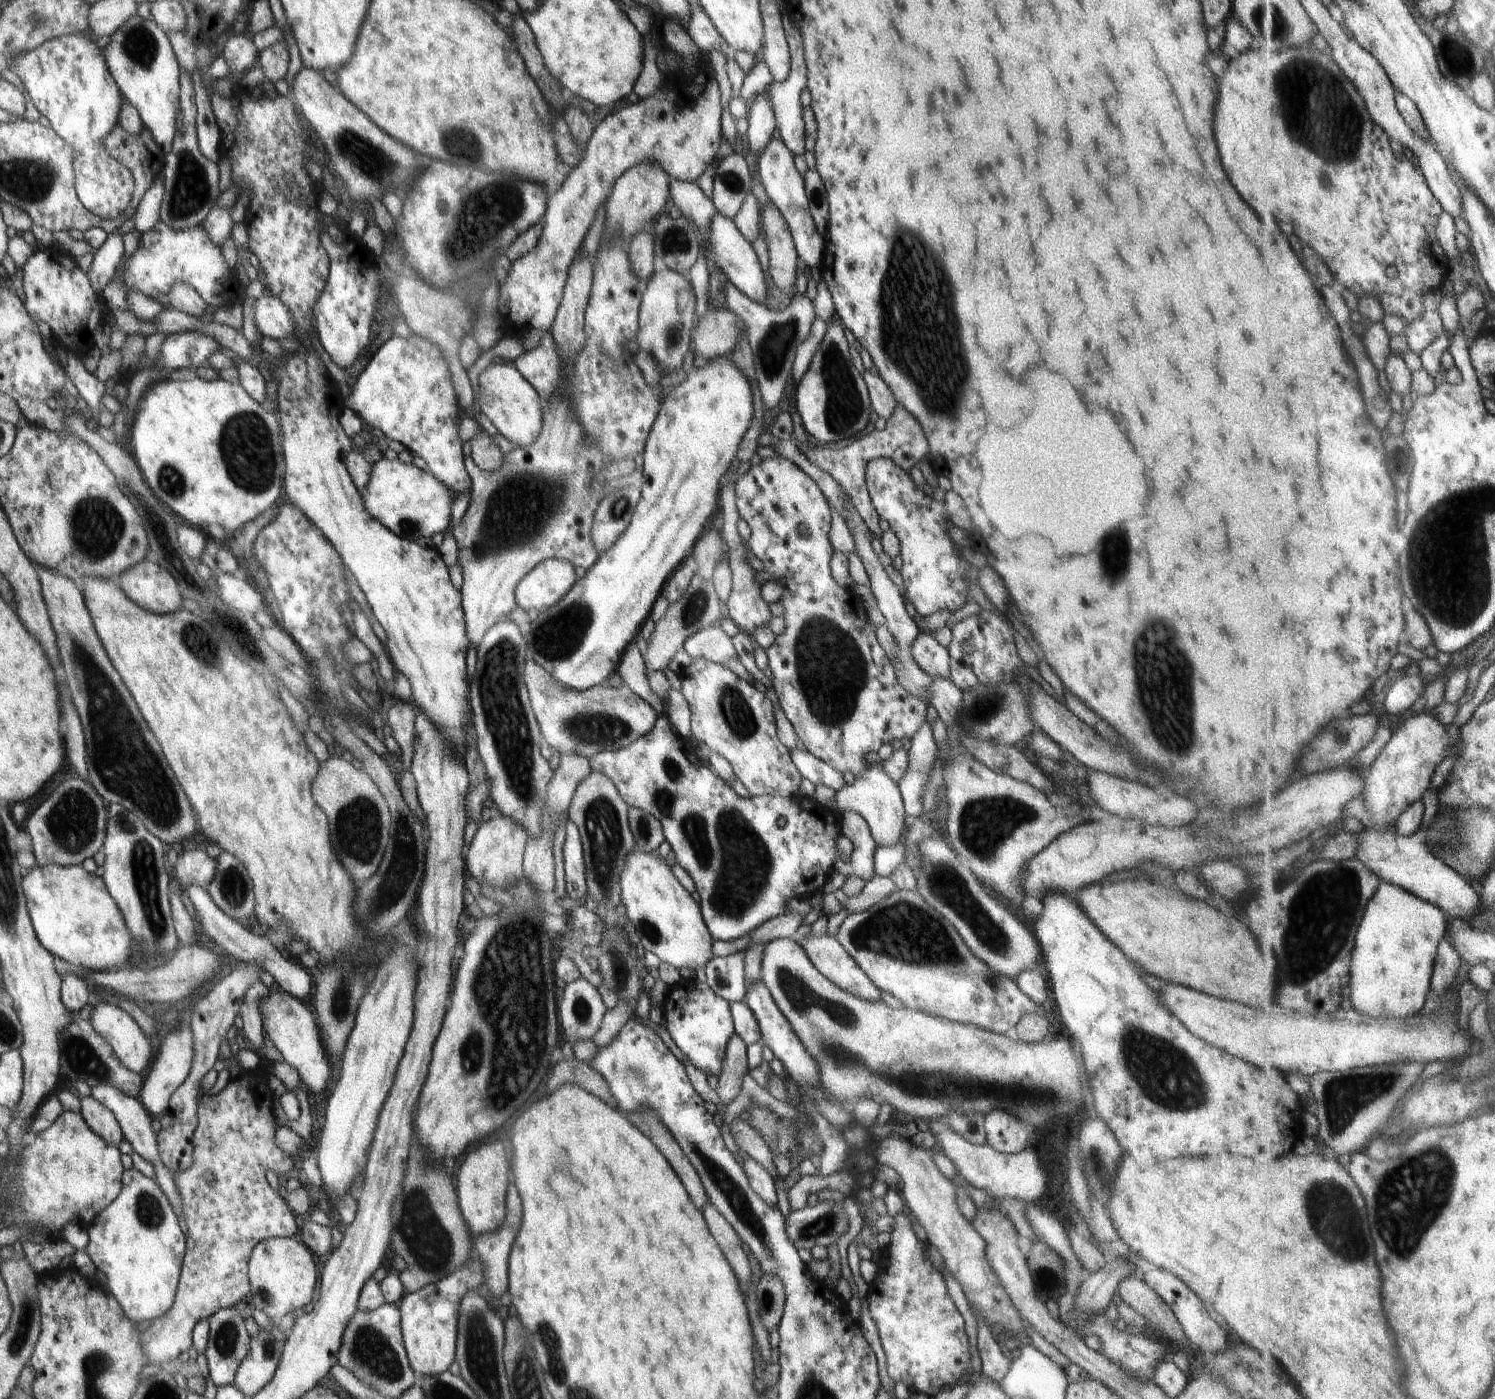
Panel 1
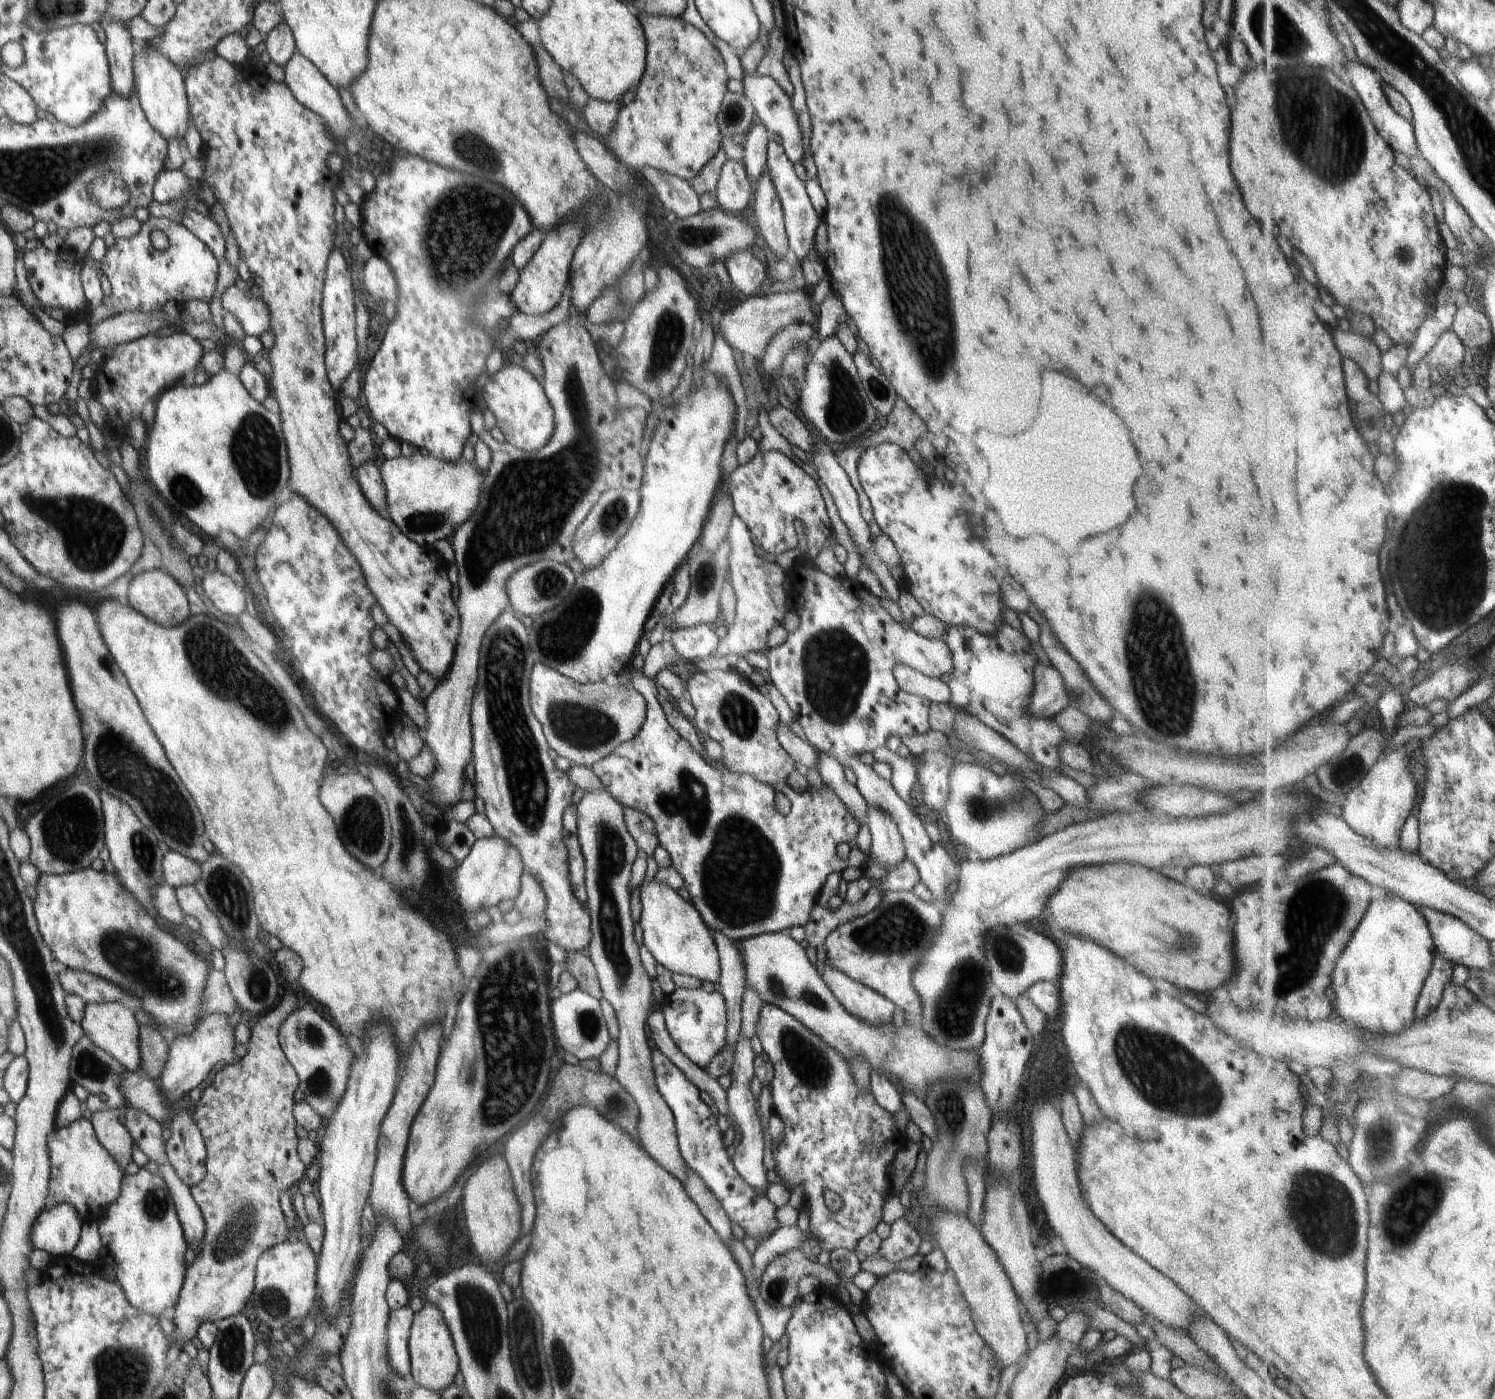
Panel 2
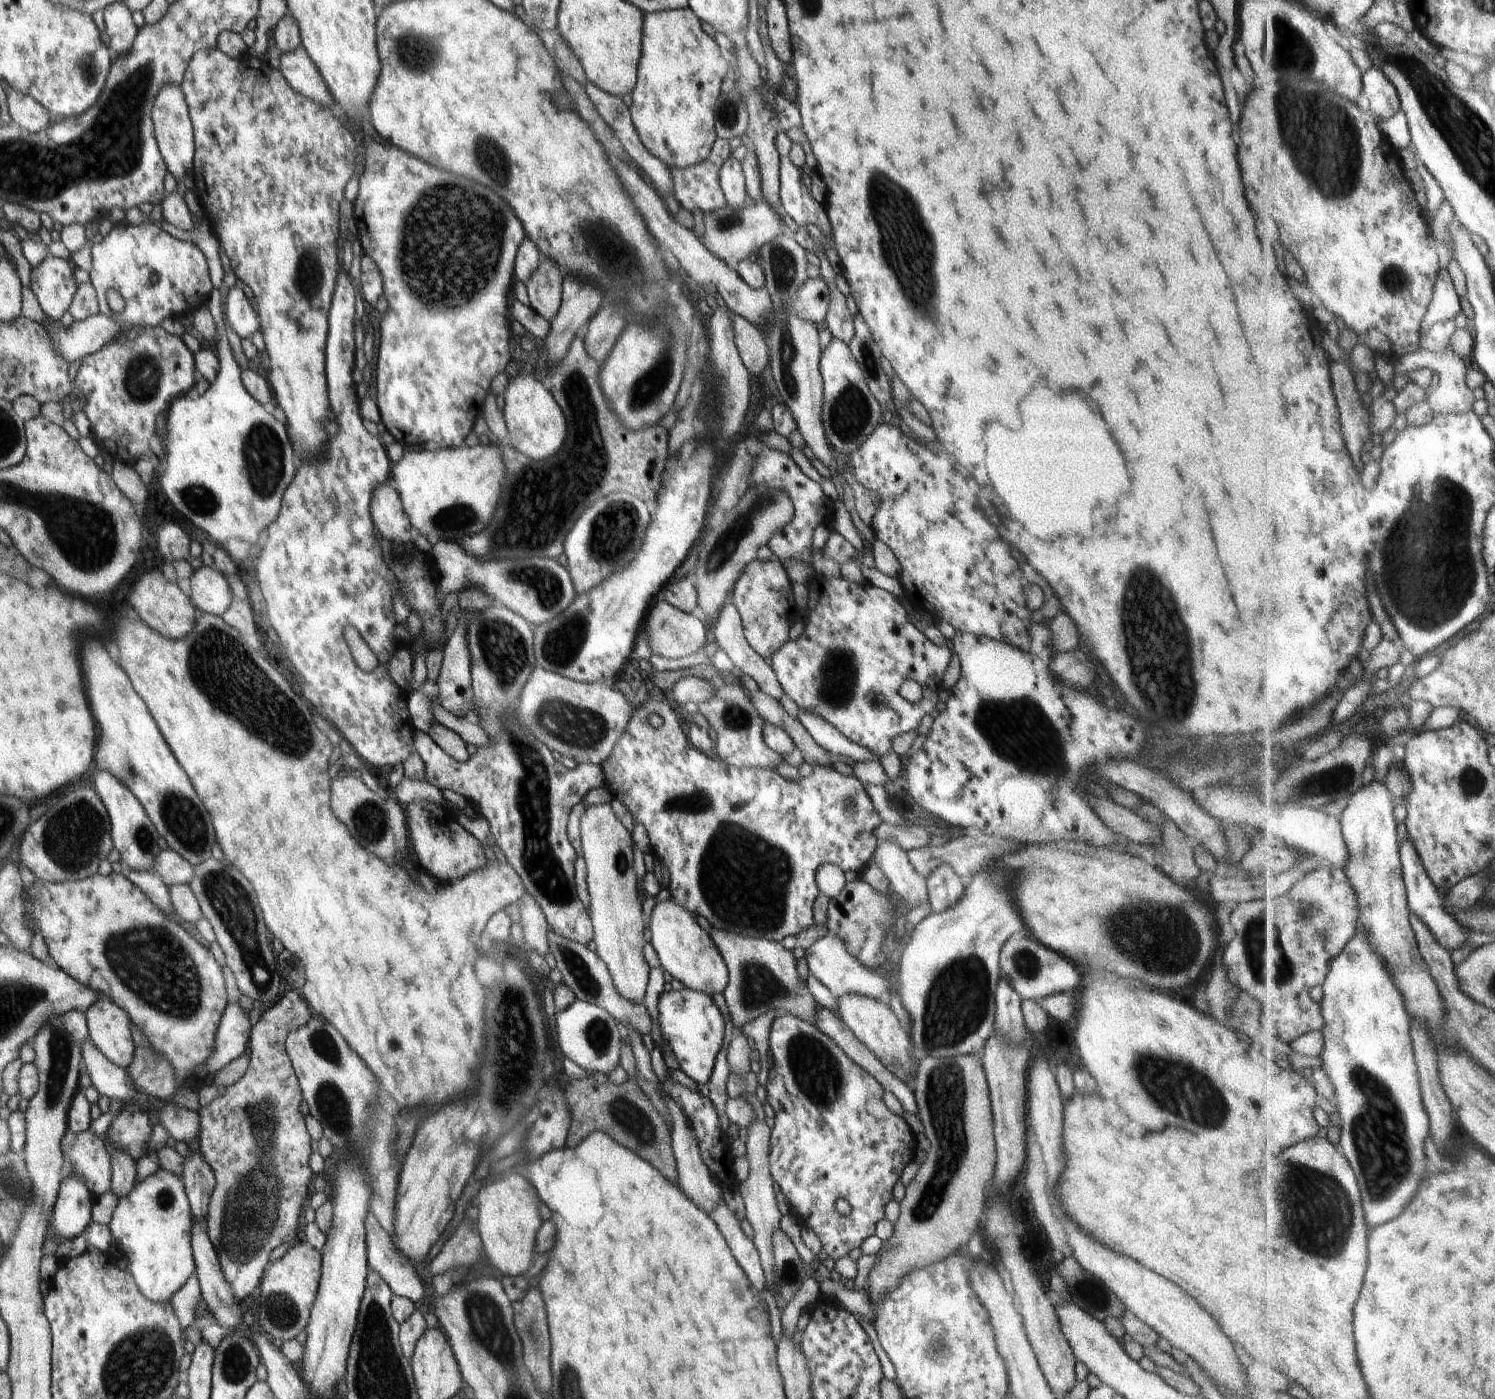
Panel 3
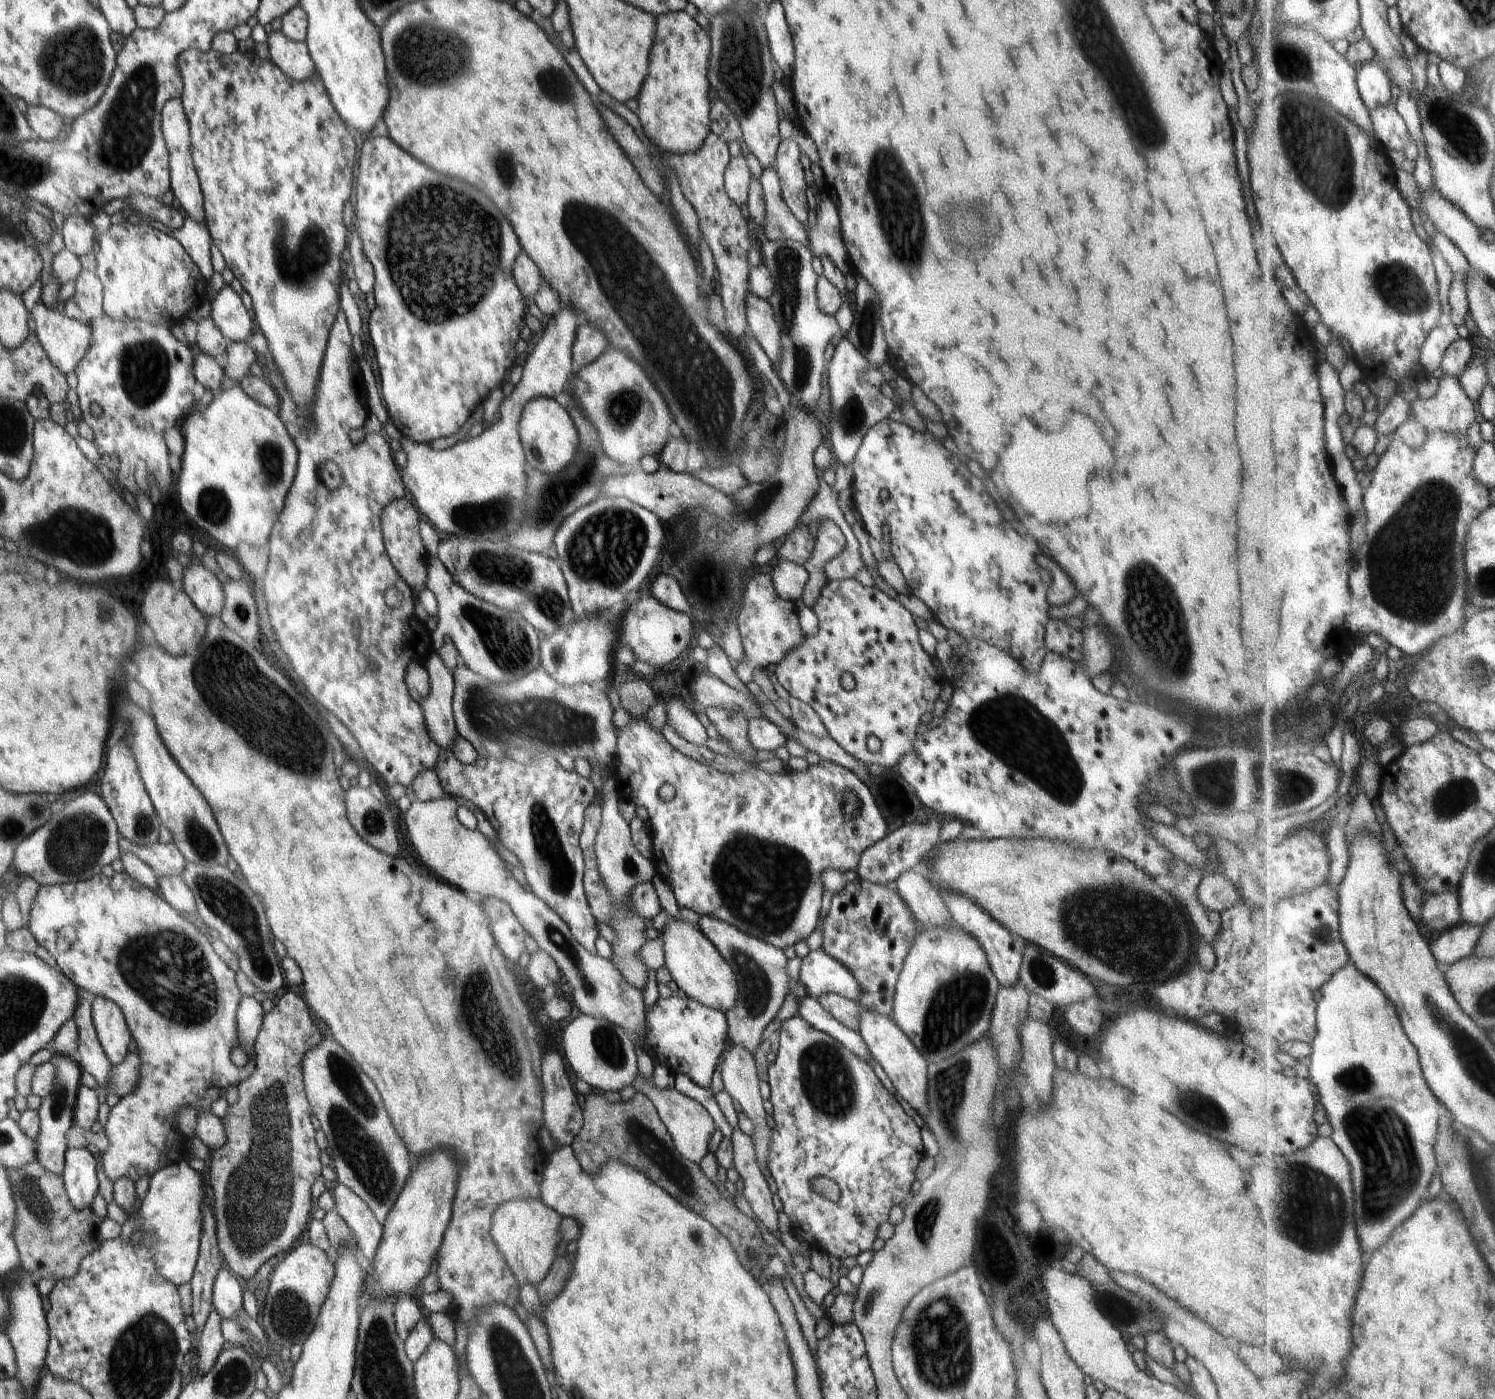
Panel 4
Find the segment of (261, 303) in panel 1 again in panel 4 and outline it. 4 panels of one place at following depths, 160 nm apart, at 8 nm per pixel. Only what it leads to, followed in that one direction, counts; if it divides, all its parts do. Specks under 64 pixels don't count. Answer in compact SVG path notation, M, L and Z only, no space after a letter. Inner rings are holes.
M224 287L211 301L210 318L228 341L246 343L256 324L232 287Z

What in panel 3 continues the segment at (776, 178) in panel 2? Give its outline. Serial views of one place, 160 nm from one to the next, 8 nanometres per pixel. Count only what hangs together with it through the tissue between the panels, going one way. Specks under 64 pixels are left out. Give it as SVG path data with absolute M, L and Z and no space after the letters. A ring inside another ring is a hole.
M779 131L775 140L775 145L779 152L779 197L781 200L781 208L785 214L790 216L790 218L793 218L794 222L798 224L798 231L791 235L793 239L802 248L804 248L804 250L807 250L808 253L814 253L817 249L817 244L808 233L808 230L806 230L806 226L808 226L808 224L814 224L814 226L817 226L820 229L820 232L822 232L822 236L825 238L823 252L830 261L830 264L833 266L834 272L841 274L842 265L835 244L833 243L833 234L831 229L832 222L828 218L828 214L825 209L826 205L816 202L809 193L809 190L802 183L798 167L790 160L789 152L790 149L792 149L792 143L793 142L790 141L784 131Z

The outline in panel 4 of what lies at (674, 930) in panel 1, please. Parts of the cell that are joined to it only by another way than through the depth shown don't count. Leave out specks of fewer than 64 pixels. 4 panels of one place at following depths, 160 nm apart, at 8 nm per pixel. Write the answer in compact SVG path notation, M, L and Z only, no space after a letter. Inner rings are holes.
M669 917L662 930L665 940L665 965L678 988L701 1005L726 1014L735 1007L739 986L733 968L695 924Z

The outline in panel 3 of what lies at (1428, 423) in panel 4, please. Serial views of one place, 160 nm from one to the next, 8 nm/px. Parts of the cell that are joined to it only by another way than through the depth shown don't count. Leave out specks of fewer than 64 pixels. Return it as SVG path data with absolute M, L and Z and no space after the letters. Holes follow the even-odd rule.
M1451 346L1445 351L1428 351L1420 348L1418 352L1394 359L1393 362L1396 374L1414 372L1416 368L1422 367L1427 367L1438 374L1441 382L1440 387L1437 392L1428 396L1435 417L1438 415L1463 415L1474 410L1474 401L1476 400L1474 390L1467 383L1471 362L1464 360Z

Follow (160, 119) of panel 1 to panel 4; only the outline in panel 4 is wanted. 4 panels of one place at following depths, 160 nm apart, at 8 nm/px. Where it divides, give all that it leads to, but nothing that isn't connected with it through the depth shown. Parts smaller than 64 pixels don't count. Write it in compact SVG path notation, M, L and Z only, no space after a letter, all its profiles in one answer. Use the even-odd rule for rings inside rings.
M170 99L161 110L162 134L169 150L169 169L171 190L187 216L205 224L205 208L203 205L203 194L197 177L196 169L191 157L191 136L189 133L189 122L186 118L181 99Z

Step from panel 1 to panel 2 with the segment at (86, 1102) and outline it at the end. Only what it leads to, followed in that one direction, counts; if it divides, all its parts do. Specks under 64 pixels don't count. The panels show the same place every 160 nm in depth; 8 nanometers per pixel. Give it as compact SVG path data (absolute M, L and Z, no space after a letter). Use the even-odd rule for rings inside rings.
M98 1110L92 1112L90 1122L97 1140L107 1153L112 1154L116 1164L125 1173L128 1162L132 1162L133 1140L122 1122L120 1110Z

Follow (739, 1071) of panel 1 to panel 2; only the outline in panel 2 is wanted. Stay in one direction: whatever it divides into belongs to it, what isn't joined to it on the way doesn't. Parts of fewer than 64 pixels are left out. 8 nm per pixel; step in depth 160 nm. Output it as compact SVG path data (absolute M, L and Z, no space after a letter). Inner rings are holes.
M711 931L718 951L720 980L717 990L722 994L727 1008L726 1045L736 1047L741 1031L741 1004L746 988L745 966L736 940L721 932Z

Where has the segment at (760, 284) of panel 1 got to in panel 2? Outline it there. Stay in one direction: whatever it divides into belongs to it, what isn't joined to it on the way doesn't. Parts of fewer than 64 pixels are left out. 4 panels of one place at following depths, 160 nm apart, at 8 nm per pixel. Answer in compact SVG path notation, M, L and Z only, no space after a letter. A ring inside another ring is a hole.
M750 250L730 252L723 264L726 266L735 290L743 292L748 297L761 293L760 284L766 280L768 270Z

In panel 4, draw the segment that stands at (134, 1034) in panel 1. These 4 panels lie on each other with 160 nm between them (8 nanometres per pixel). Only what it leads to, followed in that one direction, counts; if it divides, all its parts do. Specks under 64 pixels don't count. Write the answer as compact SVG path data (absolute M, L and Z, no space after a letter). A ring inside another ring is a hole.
M93 996L90 1001L95 1031L104 1054L113 1065L120 1064L132 1040L123 1012L107 998Z

